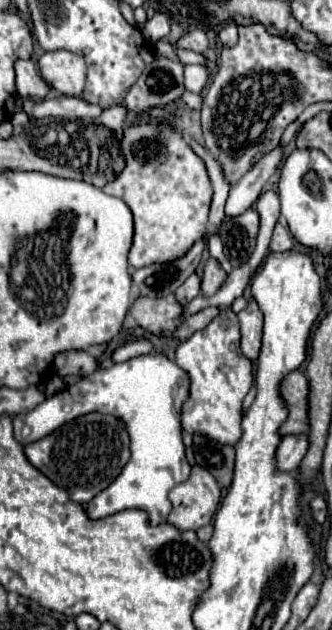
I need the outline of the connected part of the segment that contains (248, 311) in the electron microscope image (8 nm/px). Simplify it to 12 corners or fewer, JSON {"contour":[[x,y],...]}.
{"contour":[[255,298],[237,316],[241,322],[241,352],[259,356],[263,312]]}

